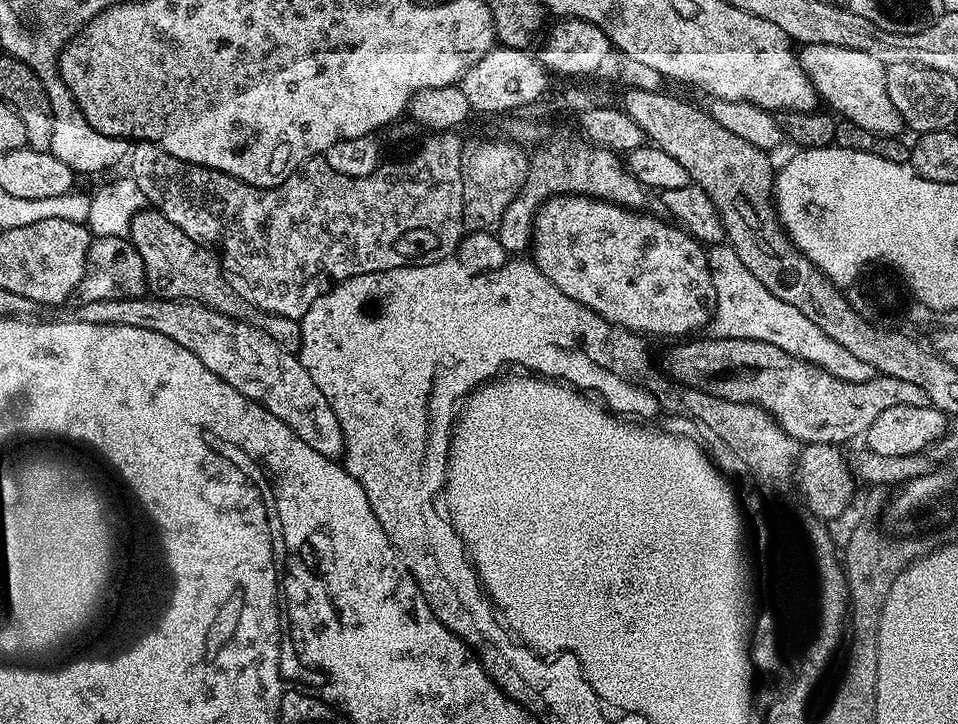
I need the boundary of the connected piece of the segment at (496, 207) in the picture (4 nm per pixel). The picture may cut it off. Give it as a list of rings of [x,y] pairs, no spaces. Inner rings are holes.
[[[478,140],[463,147],[463,222],[469,231],[491,231],[499,227],[506,207],[525,184],[530,158],[510,140]]]

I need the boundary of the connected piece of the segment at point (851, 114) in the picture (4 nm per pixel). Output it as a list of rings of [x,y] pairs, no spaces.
[[[806,44],[799,49],[798,59],[817,97],[823,103],[825,100],[833,113],[879,136],[900,136],[905,131],[904,120],[894,110],[894,102],[890,102],[890,93],[886,91],[886,65],[878,58],[846,46]]]

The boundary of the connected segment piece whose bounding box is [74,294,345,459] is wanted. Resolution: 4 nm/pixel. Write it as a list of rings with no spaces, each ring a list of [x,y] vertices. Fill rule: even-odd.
[[[145,294],[102,302],[84,300],[81,305],[74,316],[82,322],[138,326],[142,330],[154,330],[154,334],[166,334],[166,338],[174,338],[178,346],[186,346],[186,350],[194,353],[211,373],[217,374],[244,397],[274,414],[318,453],[332,459],[343,455],[344,432],[332,404],[315,385],[299,357],[280,347],[262,329],[186,299],[157,299]]]

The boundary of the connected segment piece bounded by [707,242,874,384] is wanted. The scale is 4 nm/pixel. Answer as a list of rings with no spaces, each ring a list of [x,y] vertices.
[[[721,242],[707,249],[708,269],[712,272],[712,281],[716,291],[716,311],[712,313],[710,332],[713,337],[725,336],[734,338],[750,338],[770,342],[770,346],[778,346],[778,350],[786,350],[786,354],[796,356],[800,360],[818,366],[823,372],[829,372],[840,380],[851,384],[861,384],[871,380],[872,368],[862,358],[854,358],[846,346],[838,346],[830,334],[818,330],[806,314],[796,312],[794,306],[786,306],[782,298],[774,298],[746,266],[742,266],[742,258],[727,243]]]

